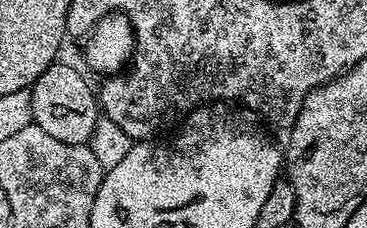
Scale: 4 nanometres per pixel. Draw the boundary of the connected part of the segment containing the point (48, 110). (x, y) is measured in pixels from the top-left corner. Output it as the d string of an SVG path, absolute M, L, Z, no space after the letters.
M63 60L52 63L42 76L30 88L32 91L32 120L35 126L42 128L54 140L62 140L66 144L83 146L91 143L92 133L102 117L102 111L94 97L94 90L88 87L88 82L72 66L67 66Z

